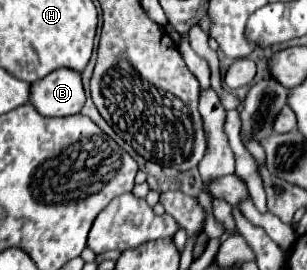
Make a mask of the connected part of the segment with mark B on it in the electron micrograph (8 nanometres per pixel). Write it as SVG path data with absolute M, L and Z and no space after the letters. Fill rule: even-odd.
M67 67L53 71L31 85L29 103L47 117L77 115L85 105L85 91L81 73L67 71Z

